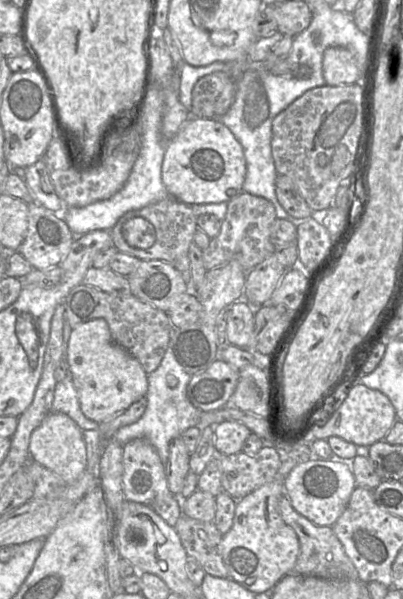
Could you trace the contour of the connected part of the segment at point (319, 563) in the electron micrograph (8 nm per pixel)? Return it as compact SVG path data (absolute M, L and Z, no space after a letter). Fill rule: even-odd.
M283 495L279 500L279 511L283 521L291 527L299 540L300 550L293 570L289 574L315 576L324 579L358 580L357 570L330 526L317 526L299 514L291 505L289 498Z

